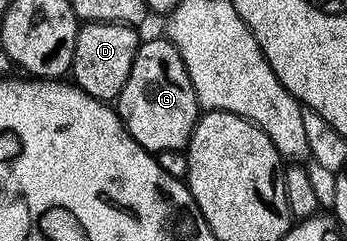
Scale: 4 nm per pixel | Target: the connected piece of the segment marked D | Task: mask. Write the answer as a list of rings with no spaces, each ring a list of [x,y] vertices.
[[[89,22],[80,25],[77,44],[74,45],[74,60],[69,71],[75,85],[102,102],[110,103],[118,99],[119,90],[129,76],[129,68],[133,68],[137,49],[135,34],[132,27],[113,22]]]

